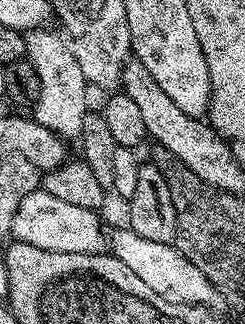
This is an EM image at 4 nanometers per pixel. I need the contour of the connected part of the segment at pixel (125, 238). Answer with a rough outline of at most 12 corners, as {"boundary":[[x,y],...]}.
{"boundary":[[132,230],[112,253],[152,293],[217,308],[220,293],[177,246]]}

